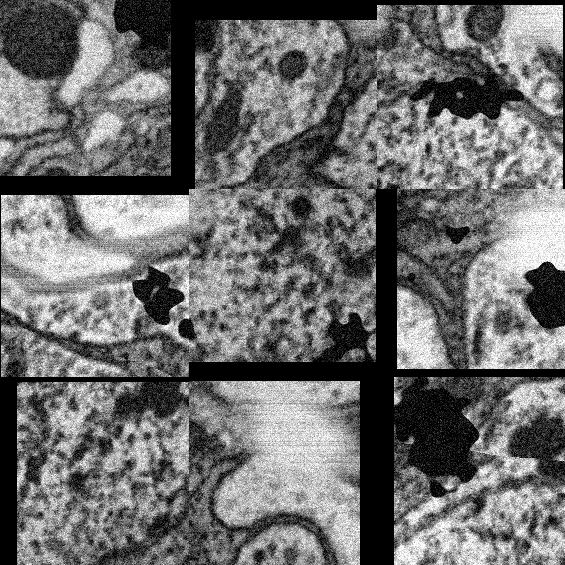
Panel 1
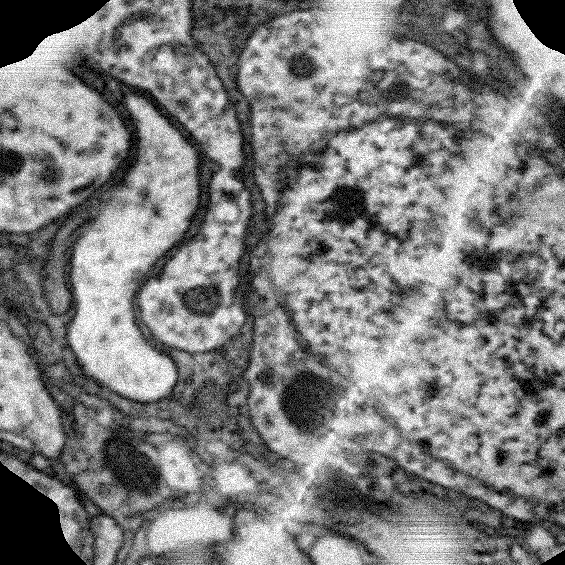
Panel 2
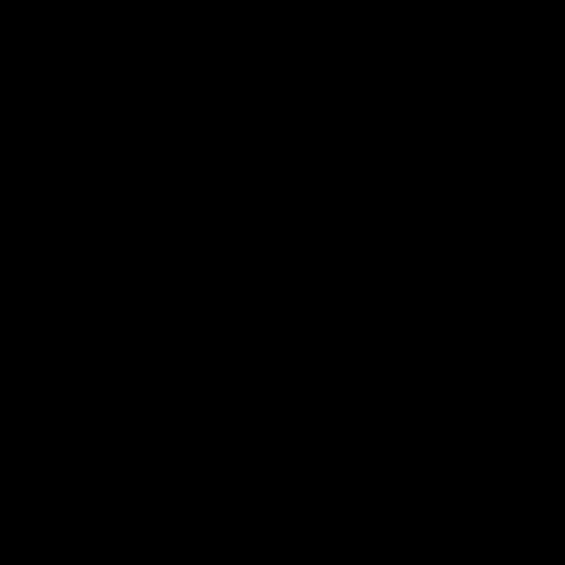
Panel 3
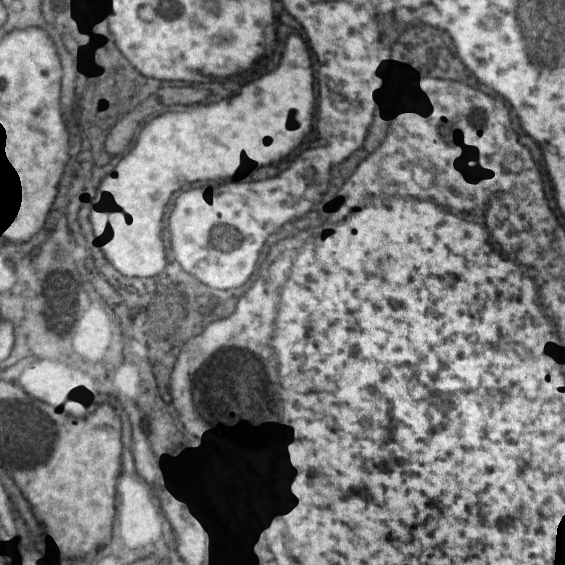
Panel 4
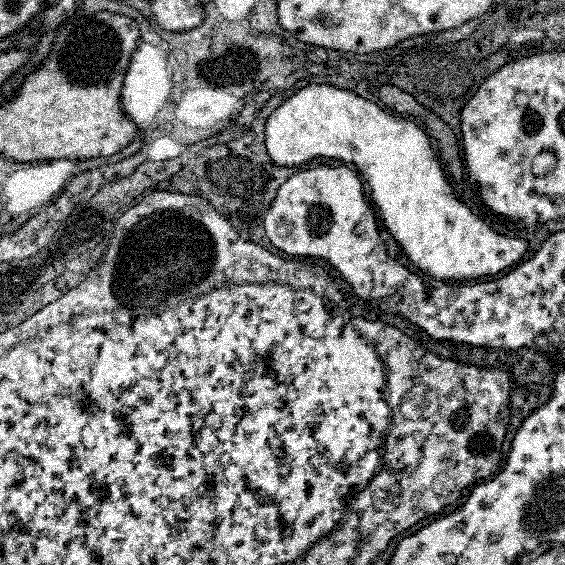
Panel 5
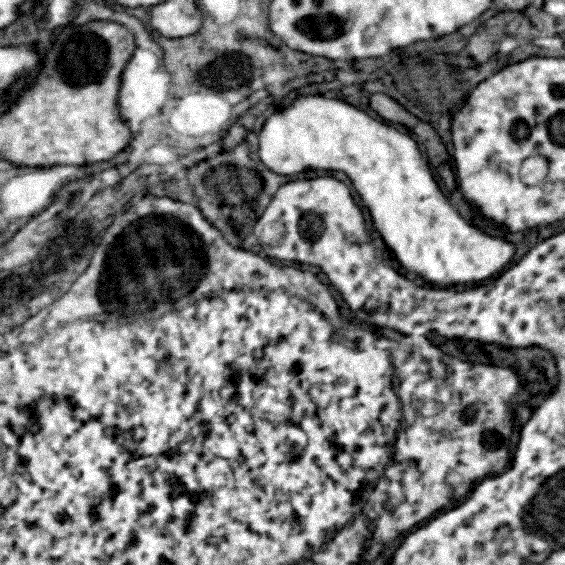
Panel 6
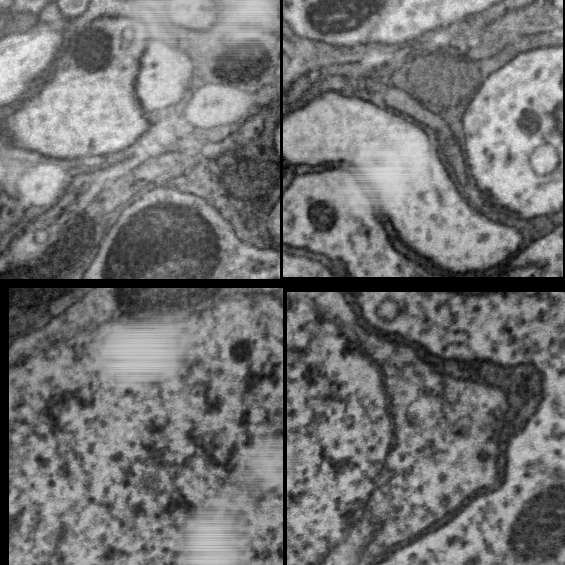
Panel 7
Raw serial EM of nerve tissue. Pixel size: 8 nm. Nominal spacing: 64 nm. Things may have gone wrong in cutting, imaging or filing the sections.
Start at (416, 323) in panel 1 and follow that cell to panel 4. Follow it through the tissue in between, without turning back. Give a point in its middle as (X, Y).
(266, 119)

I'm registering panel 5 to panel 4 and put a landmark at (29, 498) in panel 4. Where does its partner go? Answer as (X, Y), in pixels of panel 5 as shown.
(23, 74)

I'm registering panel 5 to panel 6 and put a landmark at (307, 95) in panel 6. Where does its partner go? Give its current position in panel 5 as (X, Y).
(318, 90)

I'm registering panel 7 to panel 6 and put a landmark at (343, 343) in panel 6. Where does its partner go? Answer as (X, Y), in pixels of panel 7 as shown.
(358, 347)

